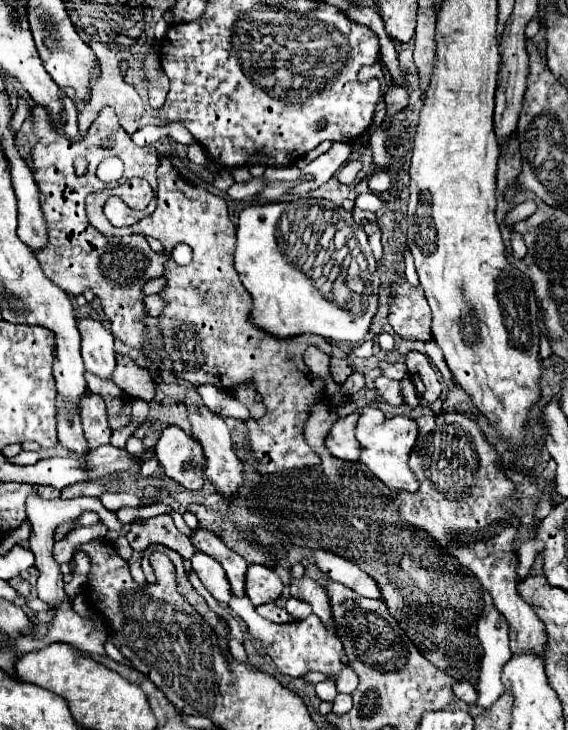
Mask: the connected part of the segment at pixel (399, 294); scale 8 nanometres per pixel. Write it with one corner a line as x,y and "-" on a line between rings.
395,279
389,301
389,323
405,339
431,339
431,311
421,287

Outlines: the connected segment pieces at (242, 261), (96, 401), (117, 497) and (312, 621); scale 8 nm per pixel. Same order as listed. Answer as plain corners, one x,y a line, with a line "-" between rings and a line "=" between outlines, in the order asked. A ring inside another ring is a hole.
297,199
287,203
267,203
267,205
249,205
239,215
237,225
237,247
235,247
235,269
241,275
245,289
253,297
251,319
261,329
267,329
275,337
293,337
301,333
315,333
331,341
363,341
369,331
371,319
378,310
379,287
371,284
371,295
359,313
347,311
333,301
327,301
314,286
314,281
305,273
287,273
287,259
279,249
279,241
287,239
309,239
317,235
319,225
323,223
323,213
333,211
355,229
355,221
350,212
327,199
=
87,393
81,401
81,421
85,439
91,449
107,443
111,439
111,427
107,421
107,407
99,395
=
108,490
107,493
100,496
100,500
107,509
113,512
124,506
140,508
144,505
137,496
122,491
113,492
=
233,597
229,601
229,607
247,623
249,633
261,643
263,653
271,657
271,661
277,665
277,669
281,673
291,675
291,677
303,677
307,671
319,671
323,675
335,677
335,685
337,685
339,693
355,691
357,677
355,677
353,669
341,661
345,653
343,653
343,645
341,645
337,633
333,629
329,629
327,625
323,625
323,621
319,621
319,617
315,617
315,613
311,613
303,621
291,621
285,625
277,625
277,623
267,621
261,615
257,615
255,605
251,605
249,599

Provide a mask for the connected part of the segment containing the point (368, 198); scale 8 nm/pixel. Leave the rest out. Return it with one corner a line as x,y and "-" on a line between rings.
367,191
367,193
361,193
355,199
355,207
361,209
361,211
373,211
373,213
377,213
381,207
385,207
385,201
377,193

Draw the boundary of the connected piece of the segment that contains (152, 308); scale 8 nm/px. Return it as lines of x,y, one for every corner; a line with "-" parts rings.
153,293
153,295
145,297
147,313
149,313
151,317
159,317
159,315
161,315
161,311
163,311
163,305
165,305
165,303
167,303
167,301
163,301
163,297
161,297
159,293

